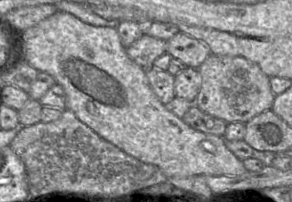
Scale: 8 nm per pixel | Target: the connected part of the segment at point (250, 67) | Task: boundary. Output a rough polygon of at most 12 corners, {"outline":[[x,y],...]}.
{"outline":[[209,54],[194,104],[227,123],[271,110],[270,78],[246,58]]}

